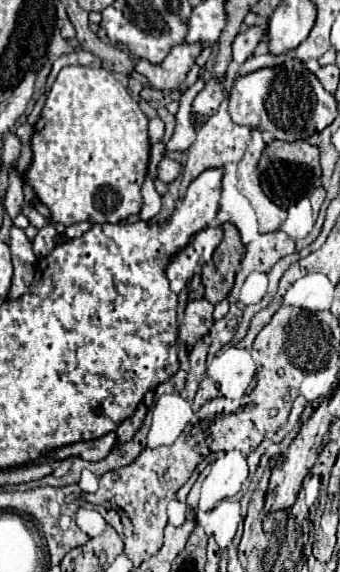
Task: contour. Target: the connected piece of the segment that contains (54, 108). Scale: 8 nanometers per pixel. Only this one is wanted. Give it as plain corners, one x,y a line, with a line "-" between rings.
66,66
60,70
52,84
40,120
34,124
30,140
32,162
24,174
24,182
32,186
34,194
52,212
52,222
72,226
78,222
118,222
142,208
140,186
146,176
150,140
148,140
148,118
140,110
138,102
128,94
126,86
120,84
112,72
104,68

